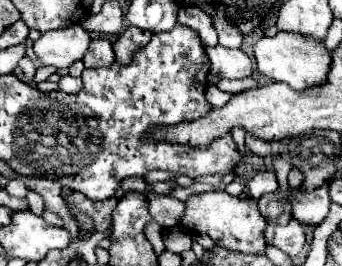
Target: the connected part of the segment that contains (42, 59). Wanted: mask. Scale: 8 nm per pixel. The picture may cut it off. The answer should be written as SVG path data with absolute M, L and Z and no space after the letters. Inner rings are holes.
M72 24L56 32L44 32L34 42L34 54L42 66L70 68L76 60L82 60L88 44L88 32L80 24Z

